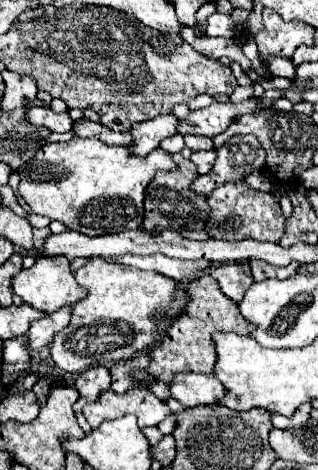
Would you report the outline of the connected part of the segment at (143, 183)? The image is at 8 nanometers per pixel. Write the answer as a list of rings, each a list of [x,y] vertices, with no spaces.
[[[71,138],[69,142],[43,146],[31,158],[31,162],[27,162],[27,166],[21,166],[19,194],[25,198],[35,214],[47,216],[49,220],[59,220],[67,228],[77,230],[85,236],[113,234],[141,226],[145,188],[153,180],[157,170],[175,170],[171,154],[161,148],[153,150],[147,156],[137,156],[127,146],[107,146],[97,138]]]

